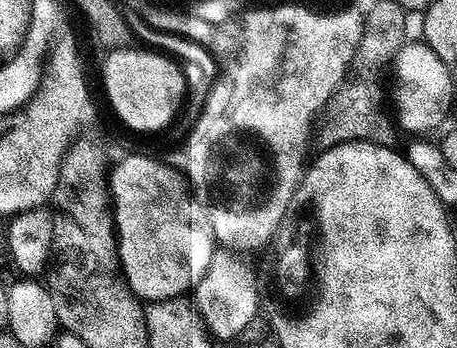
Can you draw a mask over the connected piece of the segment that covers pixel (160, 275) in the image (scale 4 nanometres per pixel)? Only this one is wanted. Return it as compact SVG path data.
M130 154L108 174L122 276L130 285L131 292L147 303L183 297L186 289L189 291L202 277L211 273L210 265L214 262L216 251L214 228L209 221L182 222L186 218L186 205L190 198L192 202L192 194L183 175L173 165L170 166L146 154Z

